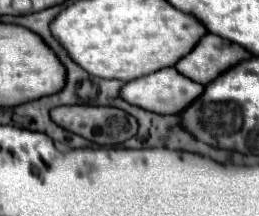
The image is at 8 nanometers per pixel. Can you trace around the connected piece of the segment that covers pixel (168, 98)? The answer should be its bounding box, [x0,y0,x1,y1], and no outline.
[121,68,201,114]

